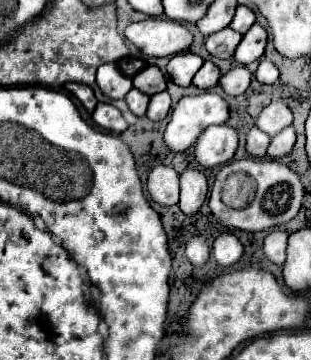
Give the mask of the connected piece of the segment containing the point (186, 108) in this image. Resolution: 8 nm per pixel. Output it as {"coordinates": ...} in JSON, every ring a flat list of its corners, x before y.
{"coordinates":[[212,91,182,97,172,111,164,141,172,151,186,151,208,125,222,125,228,119,228,103]]}

